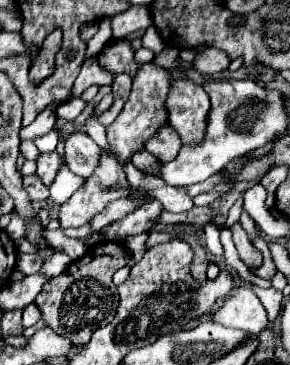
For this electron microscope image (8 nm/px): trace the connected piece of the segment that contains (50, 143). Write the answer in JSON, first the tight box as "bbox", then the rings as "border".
{"bbox":[34,128,60,152],"border":[[[56,128],[50,130],[48,134],[44,134],[44,136],[40,136],[40,138],[34,140],[34,144],[38,148],[42,148],[42,152],[54,152],[56,146],[58,146],[58,142],[60,142],[60,134],[58,134]]]}

